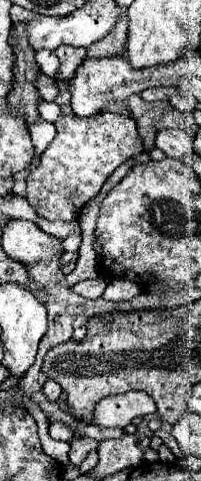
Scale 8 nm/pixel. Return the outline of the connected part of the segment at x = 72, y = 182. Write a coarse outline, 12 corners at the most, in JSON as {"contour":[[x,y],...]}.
{"contour":[[62,114],[28,174],[40,218],[72,222],[140,154],[134,118]]}

